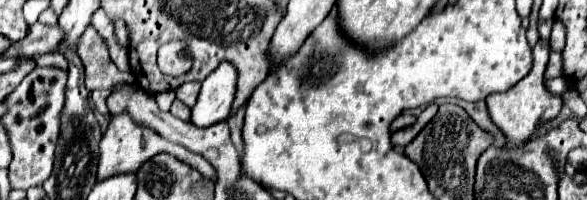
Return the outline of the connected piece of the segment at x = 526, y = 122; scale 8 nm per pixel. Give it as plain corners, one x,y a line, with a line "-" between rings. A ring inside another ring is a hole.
539,38
539,42
533,46
533,68
531,68
531,72
521,82
517,82
513,88
509,88
507,92
491,94
485,100
493,122
503,130
503,134
507,136
507,146
511,146
511,148
525,144
529,140
529,136
533,134
533,130
539,124
555,118
563,106
561,96
555,96
545,88
545,68
549,62
549,50
551,50
549,40

